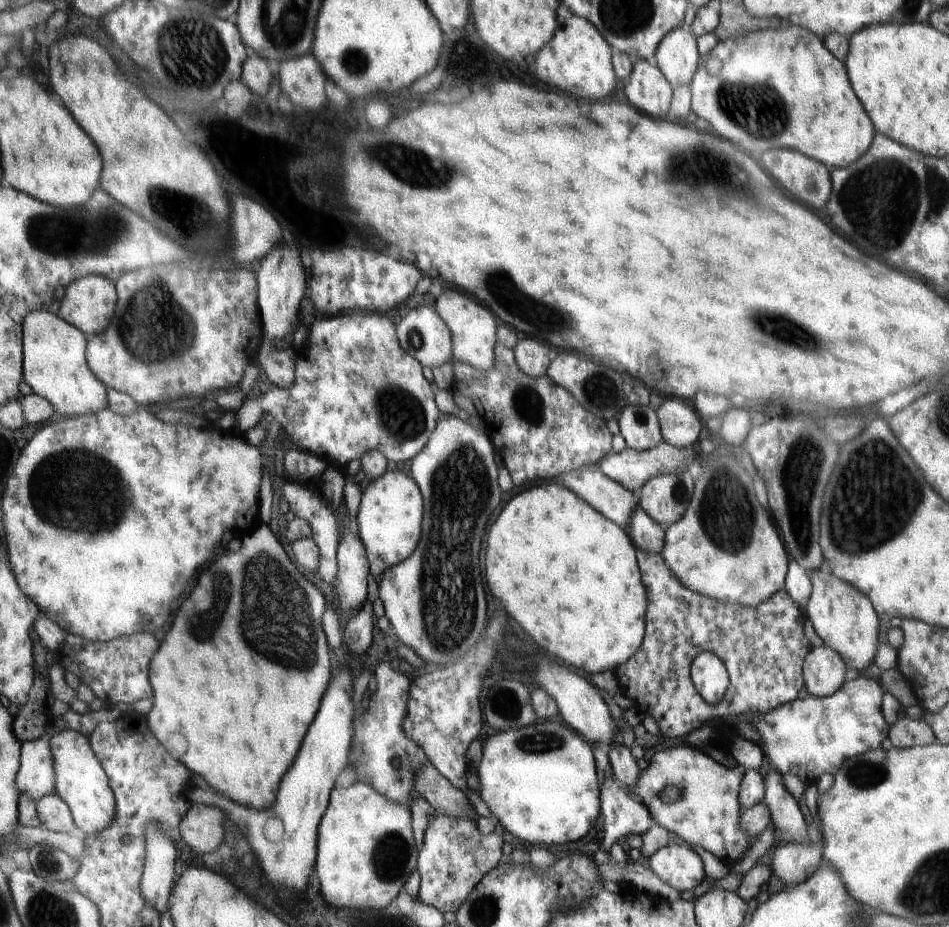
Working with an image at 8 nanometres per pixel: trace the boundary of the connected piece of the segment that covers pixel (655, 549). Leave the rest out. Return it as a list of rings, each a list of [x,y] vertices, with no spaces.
[[[640,508],[632,514],[628,520],[628,534],[632,534],[631,541],[644,552],[660,555],[664,550],[664,539],[667,537],[666,530],[658,522],[651,518],[646,510]]]

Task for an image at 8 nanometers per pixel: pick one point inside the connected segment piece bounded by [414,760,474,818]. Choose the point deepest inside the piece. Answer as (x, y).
(431, 785)

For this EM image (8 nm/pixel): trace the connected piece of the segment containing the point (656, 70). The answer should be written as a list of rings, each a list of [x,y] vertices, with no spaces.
[[[636,59],[624,94],[638,106],[638,110],[652,114],[654,118],[664,118],[670,110],[672,98],[672,86],[666,80],[667,76],[655,62]]]

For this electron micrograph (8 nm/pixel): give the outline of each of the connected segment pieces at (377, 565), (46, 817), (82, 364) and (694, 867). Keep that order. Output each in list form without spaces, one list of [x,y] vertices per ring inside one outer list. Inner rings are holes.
[[[391,467],[382,478],[373,480],[362,491],[362,502],[358,512],[358,535],[368,550],[373,578],[378,578],[392,566],[407,561],[415,553],[416,544],[422,536],[424,518],[423,496],[419,485],[404,472]]]
[[[52,794],[38,801],[38,812],[43,825],[49,830],[60,833],[79,832],[70,804],[58,794]]]
[[[46,310],[32,312],[25,324],[25,380],[34,393],[44,396],[58,410],[60,418],[80,417],[99,414],[110,409],[110,393],[108,386],[92,371],[88,361],[90,338],[78,327],[66,322],[60,315]]]
[[[670,844],[648,858],[650,870],[668,886],[680,890],[694,890],[706,879],[702,858],[686,846]]]

